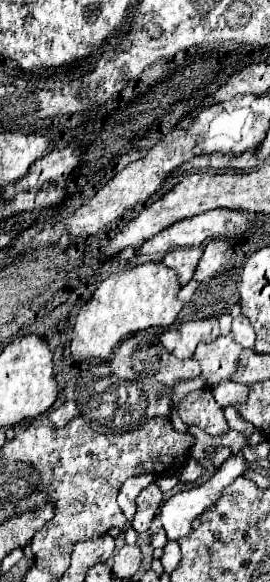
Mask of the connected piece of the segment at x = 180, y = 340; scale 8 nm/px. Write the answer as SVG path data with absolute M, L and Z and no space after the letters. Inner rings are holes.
M217 318L185 322L179 328L169 328L161 334L161 344L175 358L191 358L199 342L211 342L220 335Z

